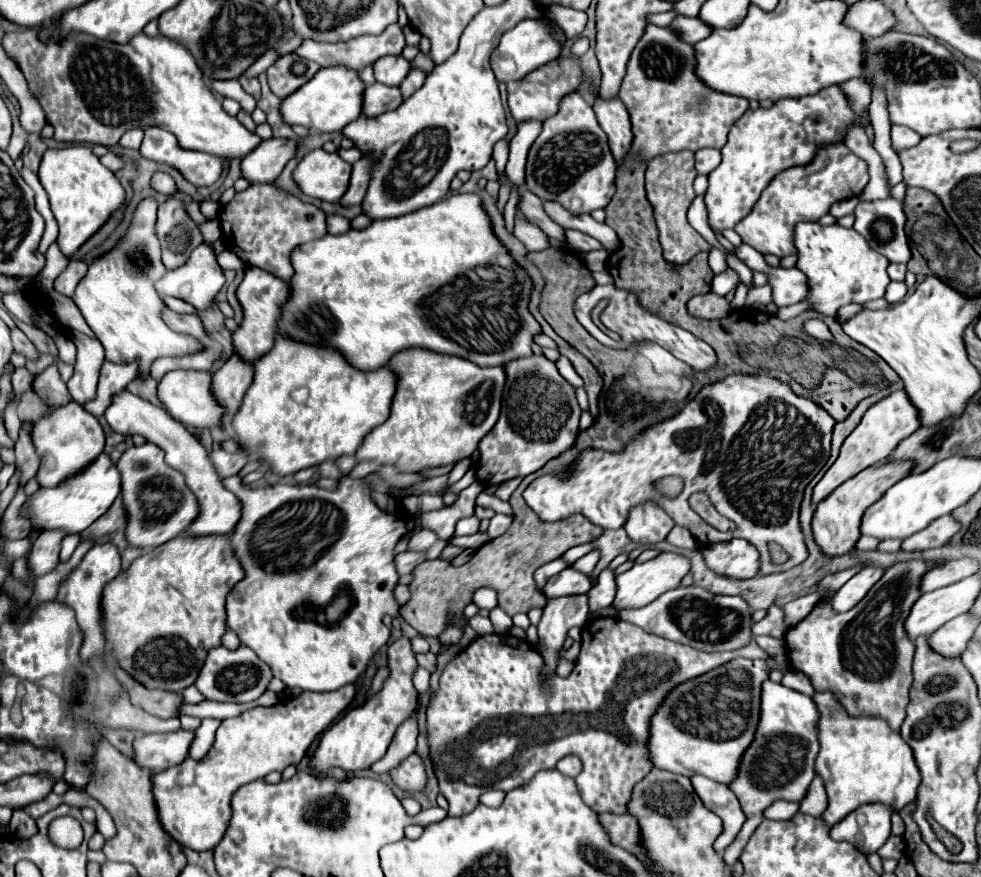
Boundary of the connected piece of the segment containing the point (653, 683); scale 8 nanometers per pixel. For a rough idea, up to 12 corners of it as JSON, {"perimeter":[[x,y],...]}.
{"perimeter":[[592,618],[568,678],[478,636],[426,708],[450,816],[574,754],[626,814],[654,708],[752,638],[698,652]]}

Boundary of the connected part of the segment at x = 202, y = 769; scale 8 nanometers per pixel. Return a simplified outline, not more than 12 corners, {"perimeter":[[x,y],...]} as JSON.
{"perimeter":[[354,684],[222,720],[154,776],[164,830],[212,850],[248,782],[298,764]]}

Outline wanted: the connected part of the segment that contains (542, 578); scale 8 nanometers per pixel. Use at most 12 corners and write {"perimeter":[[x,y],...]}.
{"perimeter":[[562,558],[546,562],[534,572],[538,588],[550,576],[562,572],[568,564]]}

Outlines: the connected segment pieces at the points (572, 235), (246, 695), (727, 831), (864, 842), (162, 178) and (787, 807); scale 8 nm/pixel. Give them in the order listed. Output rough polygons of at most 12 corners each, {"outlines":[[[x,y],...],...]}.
{"outlines":[[[566,230],[566,242],[574,252],[604,248],[592,236]],[[248,646],[212,648],[196,688],[216,702],[254,702],[272,680]],[[692,776],[696,794],[724,820],[714,850],[724,848],[746,822],[728,786]],[[862,804],[830,836],[876,852],[890,836],[886,804]],[[164,172],[150,180],[154,194],[176,194],[174,180]],[[775,801],[763,813],[770,820],[788,820],[800,804]]]}

